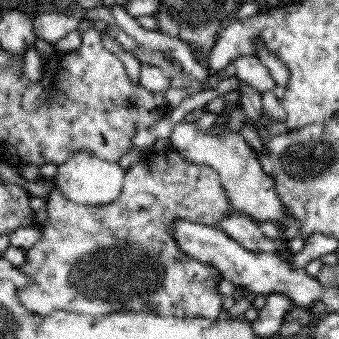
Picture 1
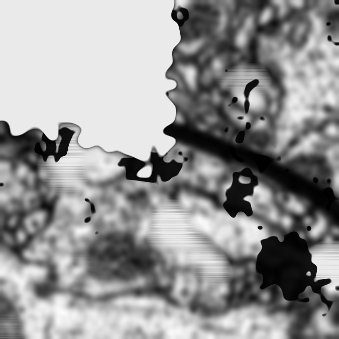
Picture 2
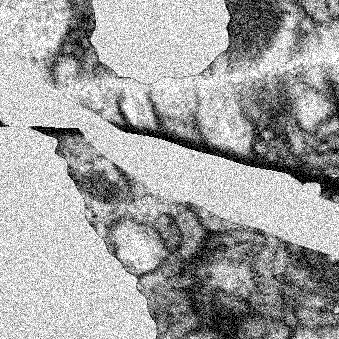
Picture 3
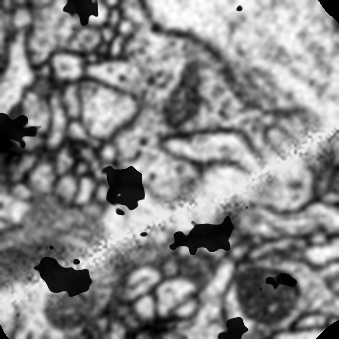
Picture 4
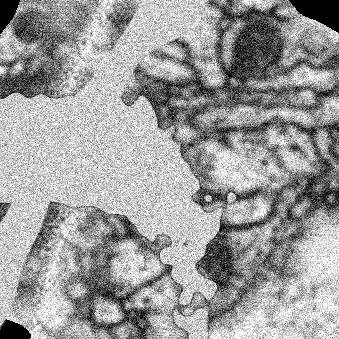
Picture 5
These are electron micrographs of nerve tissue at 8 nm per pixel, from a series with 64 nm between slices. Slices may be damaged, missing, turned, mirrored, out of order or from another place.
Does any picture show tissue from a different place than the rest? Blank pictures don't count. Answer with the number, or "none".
none

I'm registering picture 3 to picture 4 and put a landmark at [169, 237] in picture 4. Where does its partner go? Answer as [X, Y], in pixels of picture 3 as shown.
[256, 139]

